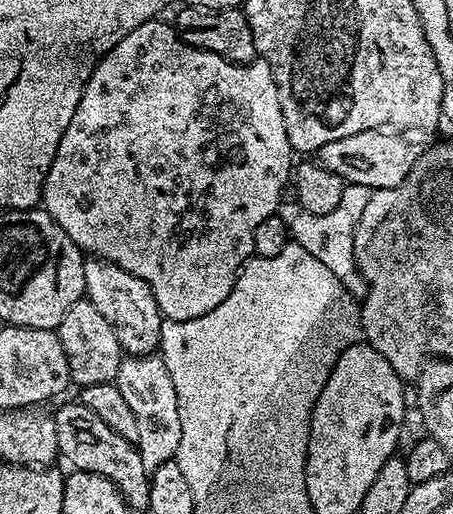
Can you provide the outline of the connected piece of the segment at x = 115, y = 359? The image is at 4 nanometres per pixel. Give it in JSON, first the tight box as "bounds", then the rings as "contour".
{"bounds":[56,297,124,388],"contour":[[[83,297],[80,301],[76,301],[76,305],[68,309],[68,317],[60,321],[56,330],[60,345],[64,345],[64,357],[68,357],[71,384],[84,388],[117,380],[124,358],[122,346],[120,341],[116,341],[116,333],[112,333],[112,325],[104,321],[104,316],[89,299]]]}

